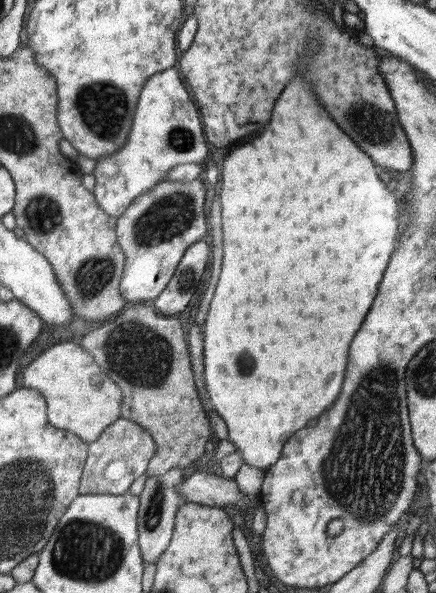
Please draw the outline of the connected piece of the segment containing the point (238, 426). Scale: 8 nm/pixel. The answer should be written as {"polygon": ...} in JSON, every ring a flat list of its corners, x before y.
{"polygon":[[293,76,282,91,282,98,276,100,272,120,268,122,268,132,258,134,248,144,234,148,226,160,222,162,222,188,220,188,220,204,222,204,222,230,224,230,224,264,222,274,211,300,204,324,204,382,207,395,213,410,227,424,229,439,237,446,238,454,243,462,256,468,269,469,279,459,280,448,292,436,292,432,306,426,308,420,320,416,330,404,338,398,344,372,346,372,346,356,348,346,354,334,360,330,366,314,370,310,378,284,390,262,396,246,396,238,400,232,400,210,394,197,392,186,388,188,376,174,374,162,370,156,362,152,346,134,342,134,340,126,328,116,328,112,320,106,315,92,306,77]]}

